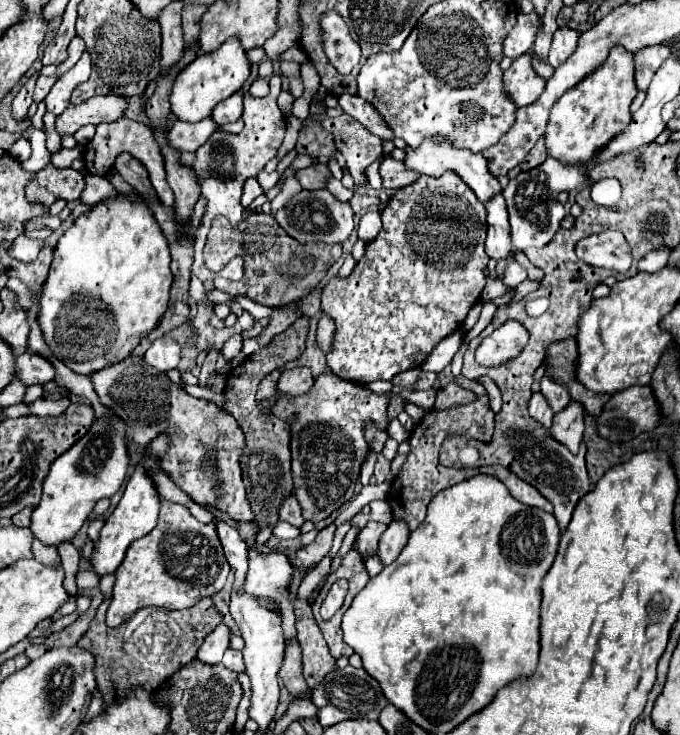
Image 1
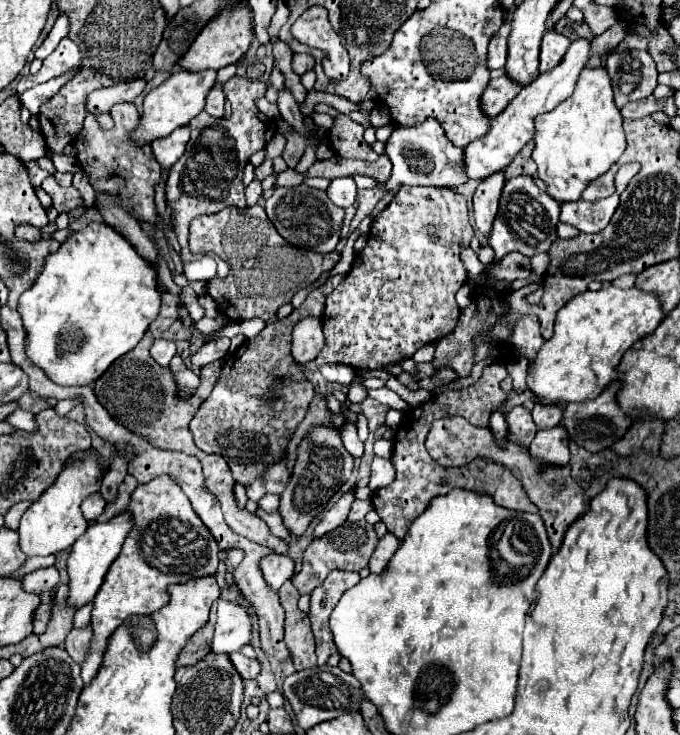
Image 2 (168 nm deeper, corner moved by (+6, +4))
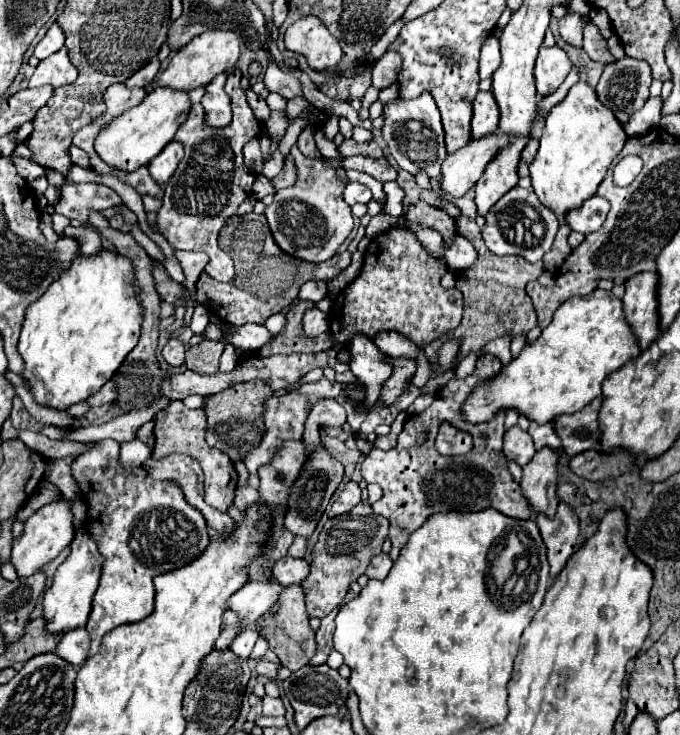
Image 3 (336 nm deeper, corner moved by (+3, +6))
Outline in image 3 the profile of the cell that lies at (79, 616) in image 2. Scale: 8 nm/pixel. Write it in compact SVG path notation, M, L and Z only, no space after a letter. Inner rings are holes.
M78 628L60 636L54 652L72 666L80 666L88 658L88 646L90 646L90 638L86 628Z

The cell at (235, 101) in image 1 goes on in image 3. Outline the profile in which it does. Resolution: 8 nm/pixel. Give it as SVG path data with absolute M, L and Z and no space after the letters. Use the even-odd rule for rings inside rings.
M218 74L210 84L206 84L206 90L202 96L204 118L212 128L224 128L224 126L230 126L232 122L230 98L224 92L224 82L226 82L226 74Z

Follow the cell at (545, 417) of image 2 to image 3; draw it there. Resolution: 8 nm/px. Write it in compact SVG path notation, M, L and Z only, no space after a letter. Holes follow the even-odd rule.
M532 422L528 428L528 434L534 440L534 448L542 450L542 448L550 448L550 450L560 450L560 438L556 436L552 422L548 424L536 424Z

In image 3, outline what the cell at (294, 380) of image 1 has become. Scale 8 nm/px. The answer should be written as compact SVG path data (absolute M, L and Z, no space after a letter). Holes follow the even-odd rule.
M308 308L304 314L304 332L308 336L318 336L328 332L328 324L330 324L330 316L318 308Z

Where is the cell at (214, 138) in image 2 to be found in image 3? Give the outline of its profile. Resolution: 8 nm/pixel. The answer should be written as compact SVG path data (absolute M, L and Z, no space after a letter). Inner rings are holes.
M238 82L232 90L232 110L232 124L228 128L216 130L204 124L202 106L192 104L188 120L174 136L174 140L184 146L186 156L164 188L162 208L158 210L158 218L152 226L168 240L174 250L204 250L210 256L206 272L218 282L230 282L234 278L234 262L226 252L218 248L216 238L224 222L236 214L236 208L246 198L250 198L252 184L256 180L256 174L252 174L250 170L242 170L242 146L262 132L262 122L256 120Z

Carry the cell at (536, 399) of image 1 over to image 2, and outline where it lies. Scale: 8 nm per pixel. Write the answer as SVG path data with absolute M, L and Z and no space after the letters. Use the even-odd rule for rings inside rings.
M515 406L509 414L507 414L507 424L509 424L509 436L513 438L513 442L521 444L521 446L529 446L537 426L533 424L533 416L527 408L523 406Z

